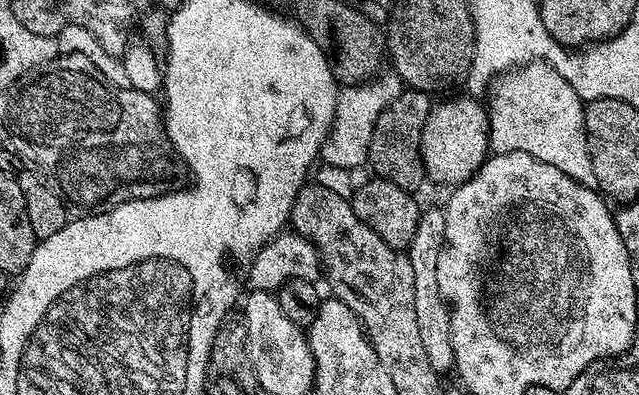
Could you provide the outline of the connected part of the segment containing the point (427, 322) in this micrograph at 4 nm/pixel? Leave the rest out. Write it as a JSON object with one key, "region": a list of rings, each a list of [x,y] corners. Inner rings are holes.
{"region":[[[425,209],[418,220],[414,240],[410,242],[406,251],[410,268],[414,272],[414,313],[418,316],[418,332],[422,332],[422,348],[426,348],[430,368],[438,372],[451,371],[456,364],[454,348],[450,340],[448,307],[444,305],[444,297],[438,288],[438,256],[442,256],[445,240],[446,216],[443,209]]]}

